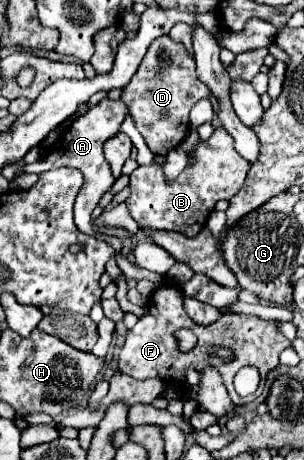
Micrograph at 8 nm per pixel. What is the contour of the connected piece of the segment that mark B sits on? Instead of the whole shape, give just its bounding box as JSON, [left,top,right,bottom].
[125,128,249,238]

